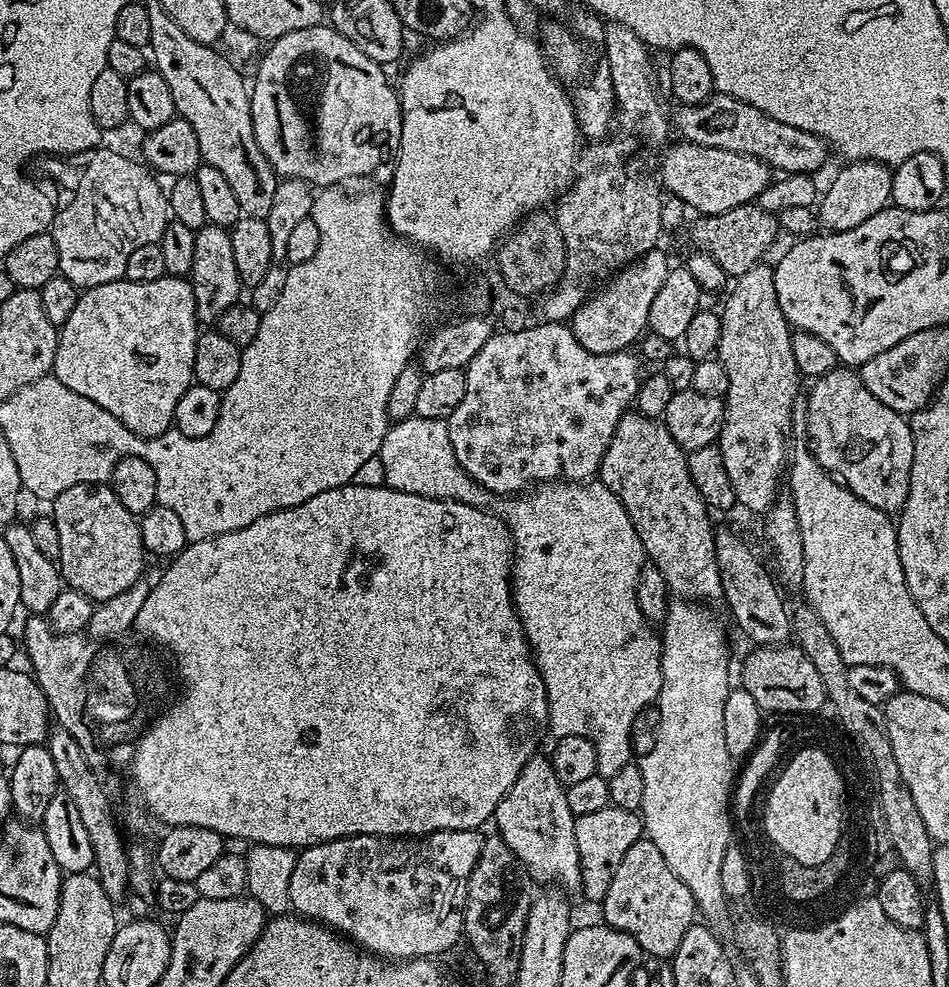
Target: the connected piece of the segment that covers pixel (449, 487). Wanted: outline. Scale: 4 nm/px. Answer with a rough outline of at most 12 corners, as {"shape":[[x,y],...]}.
{"shape":[[413,414],[380,443],[383,483],[476,504],[447,423]]}

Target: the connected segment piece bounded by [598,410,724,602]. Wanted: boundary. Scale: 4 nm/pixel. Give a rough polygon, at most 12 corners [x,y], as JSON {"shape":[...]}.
{"shape":[[629,410],[599,483],[669,593],[719,601],[716,532],[688,457]]}

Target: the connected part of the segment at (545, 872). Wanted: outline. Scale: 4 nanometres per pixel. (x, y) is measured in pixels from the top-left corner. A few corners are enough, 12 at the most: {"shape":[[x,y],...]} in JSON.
{"shape":[[533,754],[495,831],[544,886],[580,886],[576,817]]}

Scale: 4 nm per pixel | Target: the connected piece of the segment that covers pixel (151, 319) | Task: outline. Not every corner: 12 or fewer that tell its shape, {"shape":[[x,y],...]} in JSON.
{"shape":[[183,276],[83,289],[52,372],[133,434],[194,383]]}

